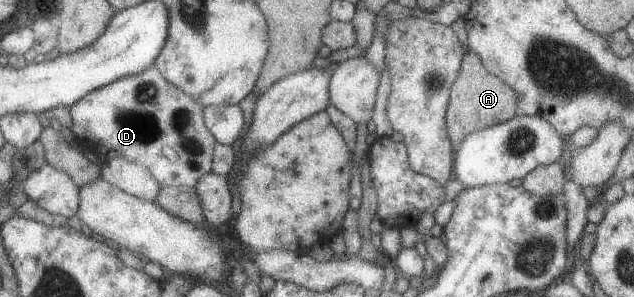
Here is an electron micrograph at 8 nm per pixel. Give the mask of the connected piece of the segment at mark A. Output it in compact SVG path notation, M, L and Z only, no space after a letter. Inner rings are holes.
M469 50L463 58L463 71L451 92L451 102L447 112L448 132L455 150L472 134L514 120L519 115L519 96L516 89L506 84L499 76L488 72L482 58Z

